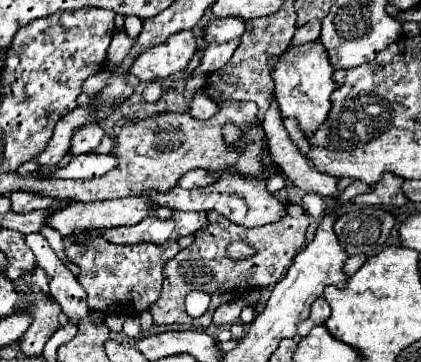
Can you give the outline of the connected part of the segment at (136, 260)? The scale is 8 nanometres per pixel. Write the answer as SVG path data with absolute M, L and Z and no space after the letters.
M76 231L64 237L64 251L70 263L80 267L78 281L88 293L88 307L90 311L100 313L142 313L146 311L162 291L162 271L166 261L174 259L180 251L180 245L176 241L166 241L164 245L158 243L136 243L136 245L114 245L106 241L104 237L88 237L92 231Z

